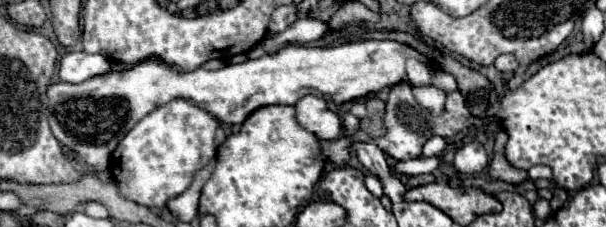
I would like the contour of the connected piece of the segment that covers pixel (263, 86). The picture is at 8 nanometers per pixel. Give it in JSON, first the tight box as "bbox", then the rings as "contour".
{"bbox":[48,41,458,171],"contour":[[[352,41],[332,47],[298,47],[298,45],[286,45],[276,53],[266,53],[260,59],[246,61],[240,65],[226,65],[218,71],[206,71],[206,69],[194,69],[194,71],[178,71],[158,59],[142,61],[126,71],[112,71],[94,79],[88,79],[84,83],[72,85],[72,83],[54,83],[48,87],[48,121],[54,137],[70,147],[74,153],[78,153],[88,165],[92,165],[96,171],[104,171],[108,167],[112,151],[118,147],[122,137],[150,111],[156,107],[180,97],[190,101],[192,105],[198,105],[206,113],[210,113],[220,123],[228,125],[240,125],[254,113],[254,109],[266,107],[266,105],[294,105],[304,95],[316,95],[324,101],[334,101],[336,105],[360,99],[368,93],[382,91],[384,87],[392,87],[396,83],[414,83],[414,85],[436,85],[448,93],[458,89],[456,80],[450,73],[444,73],[432,63],[420,55],[416,49],[402,45],[398,41]]]}

